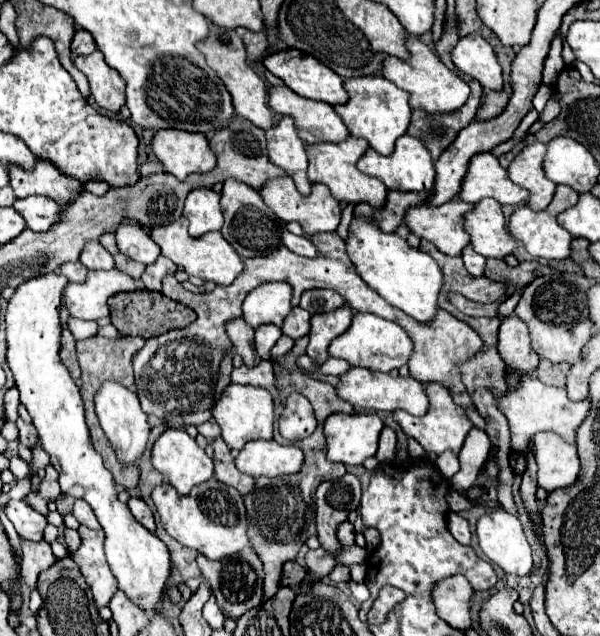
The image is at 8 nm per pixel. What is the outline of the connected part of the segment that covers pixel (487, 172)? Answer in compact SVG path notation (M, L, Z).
M480 152L470 160L462 182L460 198L468 204L476 204L488 196L500 204L512 206L524 204L528 200L528 192L508 178L506 168L502 168L498 158L490 152Z

